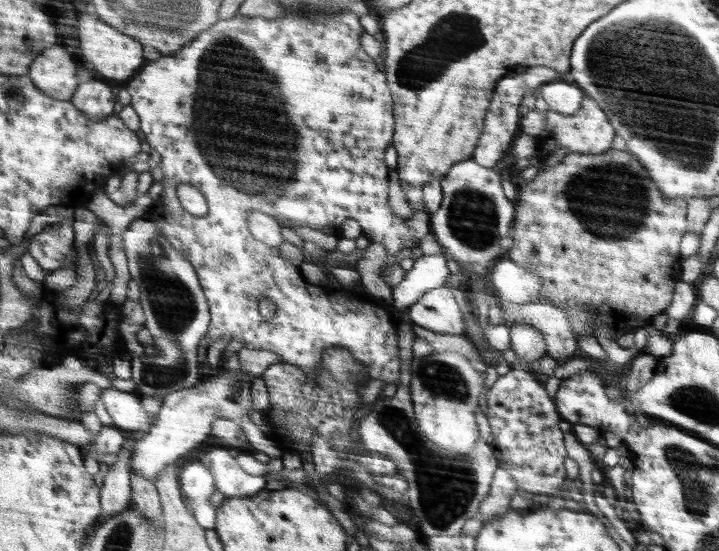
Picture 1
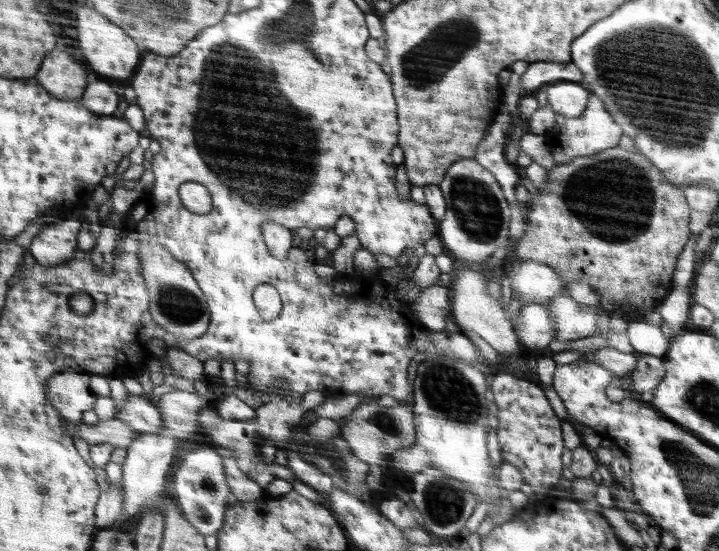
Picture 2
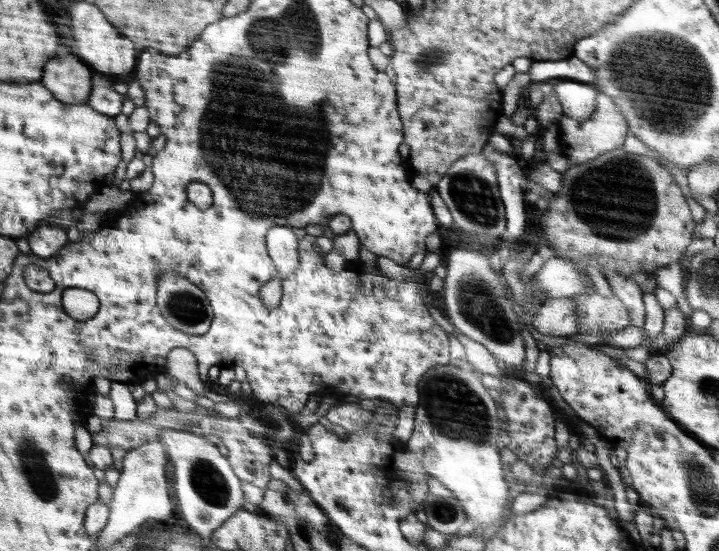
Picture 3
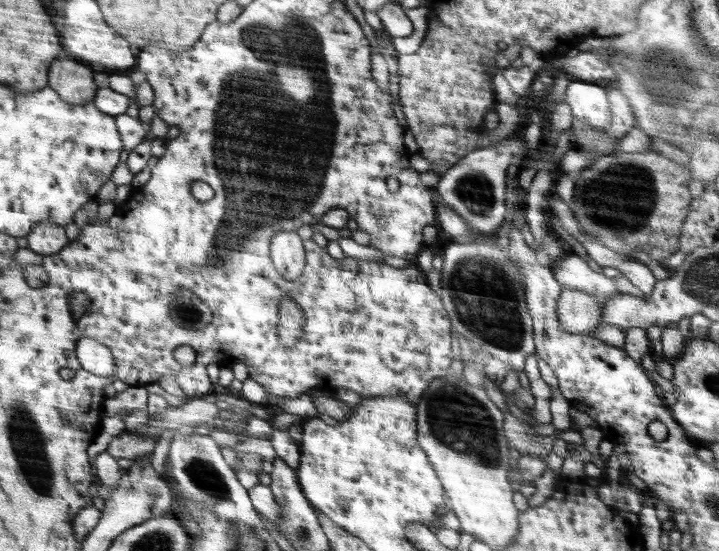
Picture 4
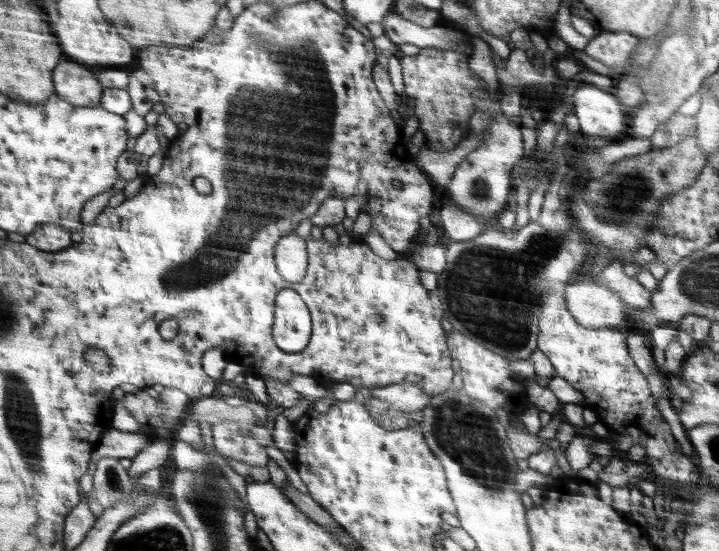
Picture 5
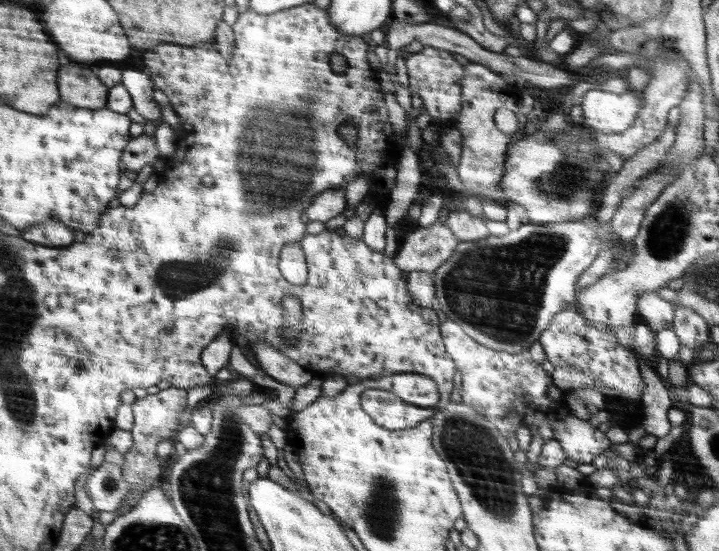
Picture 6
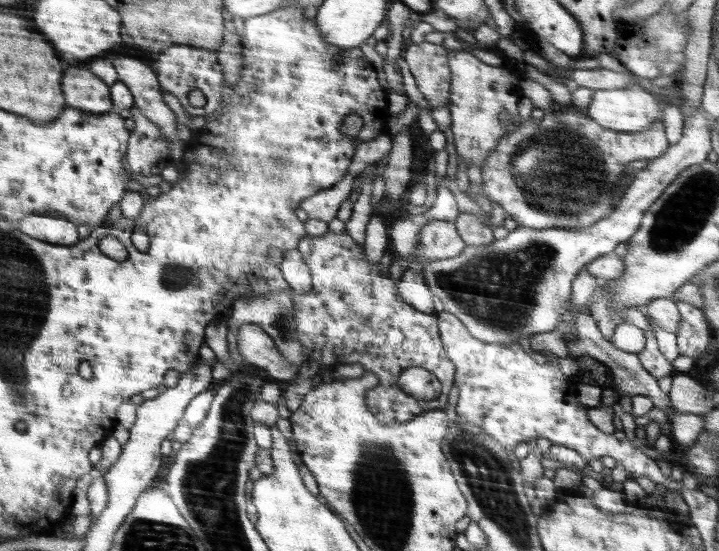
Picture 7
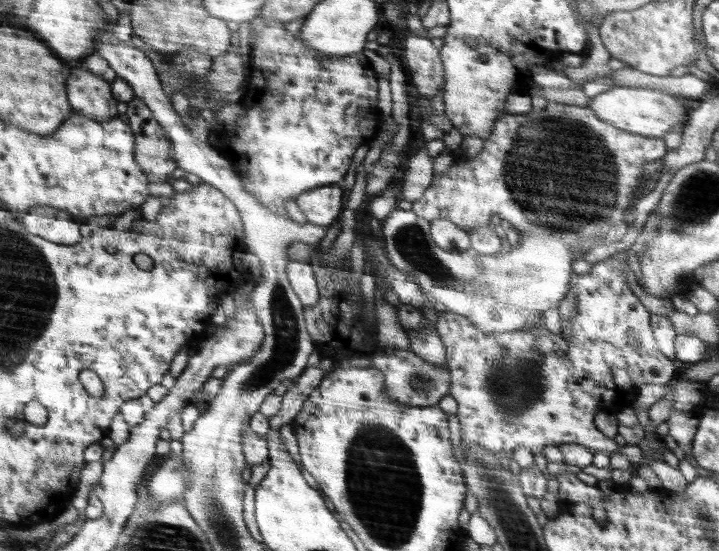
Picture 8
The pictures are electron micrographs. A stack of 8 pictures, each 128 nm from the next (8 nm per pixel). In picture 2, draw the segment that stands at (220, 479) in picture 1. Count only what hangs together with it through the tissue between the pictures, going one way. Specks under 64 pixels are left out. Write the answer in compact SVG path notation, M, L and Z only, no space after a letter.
M222 456L222 465L226 473L228 487L233 494L233 500L241 502L254 502L260 496L265 495L264 488L258 481L252 480L251 477L240 469L239 462L234 457Z

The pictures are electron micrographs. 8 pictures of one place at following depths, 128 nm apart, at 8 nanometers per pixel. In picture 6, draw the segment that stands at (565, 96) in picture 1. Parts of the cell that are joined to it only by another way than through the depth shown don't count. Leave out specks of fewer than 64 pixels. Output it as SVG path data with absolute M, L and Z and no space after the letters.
M591 89L582 100L583 124L602 133L621 133L638 118L644 104L642 94L627 91L621 94Z

